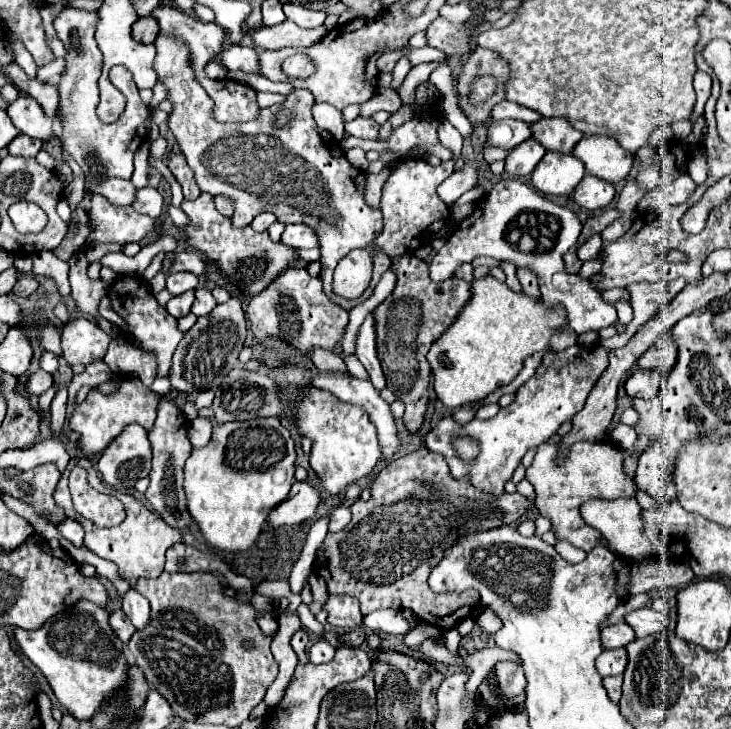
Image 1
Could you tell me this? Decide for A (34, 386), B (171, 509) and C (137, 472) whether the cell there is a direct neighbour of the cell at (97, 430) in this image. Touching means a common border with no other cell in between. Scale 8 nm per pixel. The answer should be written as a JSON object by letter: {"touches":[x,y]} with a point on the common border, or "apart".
{"A":"apart","B":{"touches":[156,412]},"C":{"touches":[120,433]}}

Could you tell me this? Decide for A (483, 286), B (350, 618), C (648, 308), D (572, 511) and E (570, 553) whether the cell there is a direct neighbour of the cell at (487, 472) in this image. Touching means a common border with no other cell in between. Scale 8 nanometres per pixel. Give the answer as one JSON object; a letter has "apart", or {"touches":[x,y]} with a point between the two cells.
{"A":{"touches":[563,349]},"B":"apart","C":{"touches":[604,347]},"D":{"touches":[543,443]},"E":"apart"}

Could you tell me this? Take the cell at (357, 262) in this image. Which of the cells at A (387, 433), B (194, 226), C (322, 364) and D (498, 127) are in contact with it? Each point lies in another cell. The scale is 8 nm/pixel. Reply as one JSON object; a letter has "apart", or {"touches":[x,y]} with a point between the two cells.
{"A":"apart","B":"apart","C":"apart","D":"apart"}

